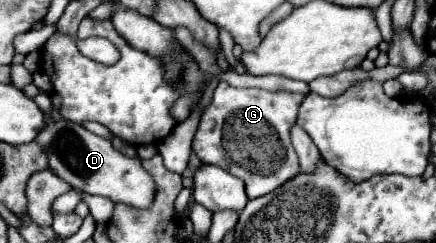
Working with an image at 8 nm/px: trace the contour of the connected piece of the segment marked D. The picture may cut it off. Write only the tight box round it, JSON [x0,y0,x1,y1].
[36,120,156,208]

